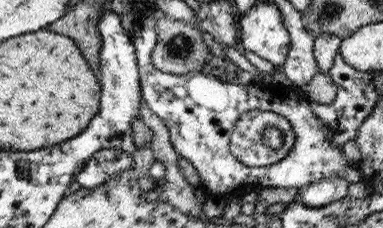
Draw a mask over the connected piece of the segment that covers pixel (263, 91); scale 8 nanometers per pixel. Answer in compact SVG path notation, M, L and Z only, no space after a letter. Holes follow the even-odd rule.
M152 16L138 18L131 34L135 48L136 62L139 68L142 98L150 110L154 111L169 130L170 141L174 152L178 153L200 175L203 190L218 193L252 190L264 187L296 188L338 175L350 185L362 181L358 162L350 164L348 157L342 154L341 148L332 143L333 132L313 111L313 103L300 87L272 87L259 82L250 87L224 82L218 77L210 76L203 71L186 74L170 74L158 70L152 62L151 52L157 45L157 22ZM249 110L270 110L283 116L291 124L296 136L296 143L290 150L288 158L266 167L248 167L240 164L230 153L229 144L236 121Z

